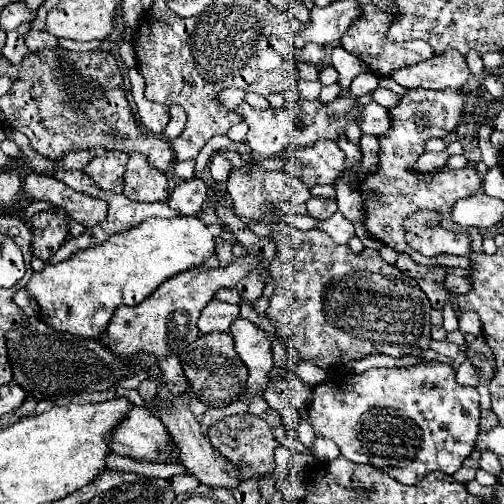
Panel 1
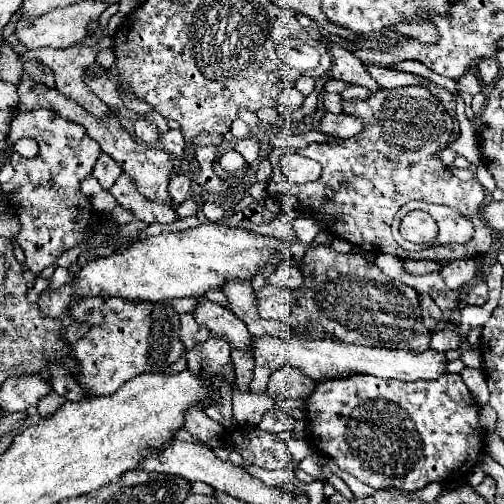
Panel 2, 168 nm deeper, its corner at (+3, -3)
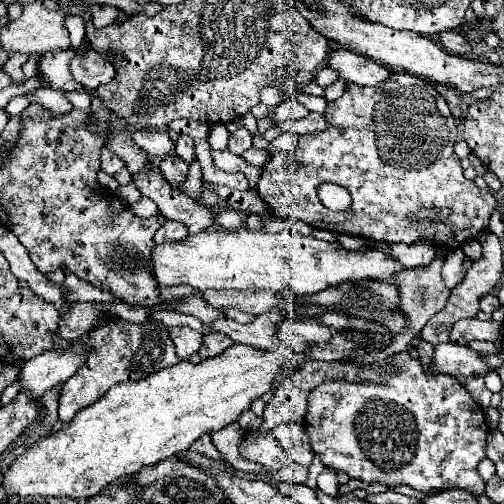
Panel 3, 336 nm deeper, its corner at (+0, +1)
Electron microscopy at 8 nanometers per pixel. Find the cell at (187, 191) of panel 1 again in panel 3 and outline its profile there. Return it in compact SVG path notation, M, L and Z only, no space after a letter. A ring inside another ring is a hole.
M169 154L169 156L165 156L165 158L161 160L159 170L161 170L163 178L165 178L169 184L177 186L177 184L181 184L181 182L187 178L189 166L187 166L187 162L181 160L177 154Z

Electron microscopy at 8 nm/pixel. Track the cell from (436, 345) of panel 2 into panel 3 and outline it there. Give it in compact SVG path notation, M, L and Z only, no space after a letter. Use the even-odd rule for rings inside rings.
M461 320L453 326L451 342L469 344L471 340L503 340L503 322L481 322L481 320Z

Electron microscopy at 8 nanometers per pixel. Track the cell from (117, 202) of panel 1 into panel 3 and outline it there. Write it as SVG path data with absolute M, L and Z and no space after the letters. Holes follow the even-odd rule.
M195 158L189 164L189 174L187 174L187 180L185 180L185 192L191 198L199 198L201 190L203 190L203 172L201 172L201 166L199 166L199 162Z

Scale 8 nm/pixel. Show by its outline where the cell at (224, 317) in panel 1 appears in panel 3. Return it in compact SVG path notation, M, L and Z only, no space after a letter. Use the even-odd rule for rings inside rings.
M179 326L179 328L171 328L171 340L175 344L175 352L179 356L179 360L187 360L191 354L199 352L201 348L201 332L191 330L187 326Z

